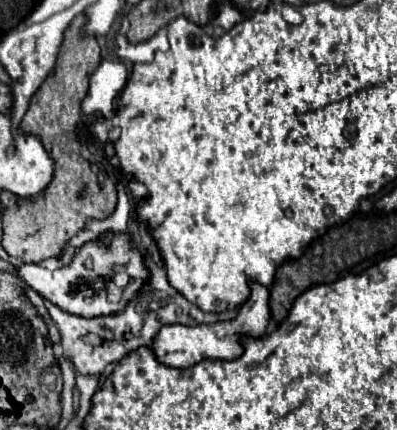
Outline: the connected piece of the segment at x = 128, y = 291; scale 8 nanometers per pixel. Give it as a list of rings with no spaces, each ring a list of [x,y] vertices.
[[[112,232],[110,246],[106,246],[102,240],[86,242],[76,250],[72,262],[64,268],[46,270],[36,264],[22,264],[18,268],[18,276],[58,308],[84,318],[94,318],[122,312],[128,302],[140,296],[144,284],[150,280],[150,270],[144,264],[140,250],[132,246],[130,234]]]

